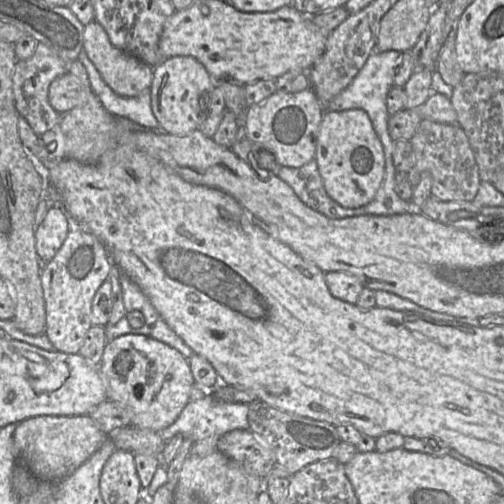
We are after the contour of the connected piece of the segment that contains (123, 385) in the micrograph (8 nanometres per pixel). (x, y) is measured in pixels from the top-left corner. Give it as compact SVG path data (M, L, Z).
M126 334L105 344L98 367L104 384L106 400L120 404L128 412L132 426L160 432L170 426L190 402L190 392L195 384L188 359L169 345L145 335Z

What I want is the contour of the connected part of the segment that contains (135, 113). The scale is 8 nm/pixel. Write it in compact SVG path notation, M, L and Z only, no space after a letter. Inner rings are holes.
M84 49L80 51L78 60L87 70L93 92L109 113L116 117L127 118L146 129L162 130L152 112L150 88L134 97L120 96L103 80Z

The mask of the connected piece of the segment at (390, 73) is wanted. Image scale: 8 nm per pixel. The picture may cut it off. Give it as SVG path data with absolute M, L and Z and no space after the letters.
M389 50L384 52L372 52L366 60L364 66L360 69L352 82L341 91L329 104L328 110L343 111L353 108L364 110L378 135L384 150L384 157L387 166L387 176L394 177L397 173L393 164L394 140L390 137L388 131L388 119L390 115L387 111L386 99L390 88L394 85L393 79L395 69L403 52Z

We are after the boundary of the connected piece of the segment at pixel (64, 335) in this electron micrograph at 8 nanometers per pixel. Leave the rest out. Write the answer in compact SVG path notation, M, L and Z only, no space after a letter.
M86 230L70 231L57 251L56 255L41 269L41 285L43 289L46 325L44 334L48 337L56 351L66 354L77 354L82 347L85 335L92 326L92 301L95 293L109 277L112 262L105 245Z

